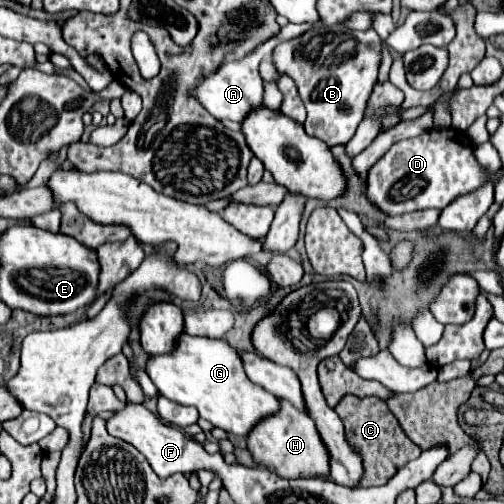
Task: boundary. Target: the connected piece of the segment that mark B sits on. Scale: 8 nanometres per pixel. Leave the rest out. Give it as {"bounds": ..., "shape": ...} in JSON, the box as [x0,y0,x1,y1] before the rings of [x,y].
{"bounds":[273,25,383,147],"shape":[[[319,25],[275,47],[273,63],[277,71],[293,77],[307,107],[307,135],[325,141],[329,147],[349,143],[357,125],[365,117],[367,101],[373,85],[377,83],[377,71],[383,55],[381,45],[383,41],[375,29],[353,31],[345,25]]]}

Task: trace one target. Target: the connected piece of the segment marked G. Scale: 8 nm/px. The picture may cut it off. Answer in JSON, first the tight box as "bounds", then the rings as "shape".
{"bounds":[147,335,281,437],"shape":[[[181,335],[179,349],[173,355],[157,355],[147,361],[147,375],[161,395],[179,405],[195,407],[203,419],[239,437],[247,437],[259,421],[277,415],[281,409],[275,395],[247,377],[241,355],[225,339]]]}

